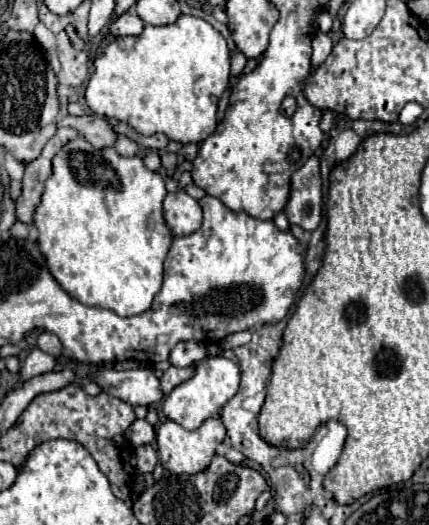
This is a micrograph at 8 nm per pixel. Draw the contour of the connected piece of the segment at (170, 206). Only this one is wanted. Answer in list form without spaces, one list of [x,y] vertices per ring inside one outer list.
[[[186,191],[168,193],[164,203],[164,221],[174,237],[182,237],[194,233],[202,225],[202,209],[196,199],[192,199]]]

